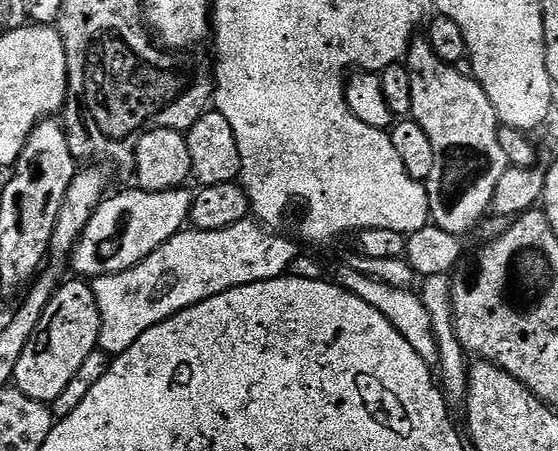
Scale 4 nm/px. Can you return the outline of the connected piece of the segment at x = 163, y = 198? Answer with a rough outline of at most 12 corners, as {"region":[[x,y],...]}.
{"region":[[133,189],[94,211],[72,258],[103,278],[190,222],[189,189]]}

